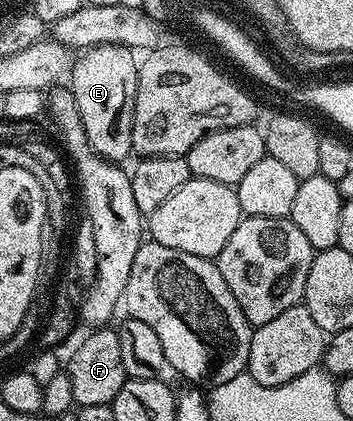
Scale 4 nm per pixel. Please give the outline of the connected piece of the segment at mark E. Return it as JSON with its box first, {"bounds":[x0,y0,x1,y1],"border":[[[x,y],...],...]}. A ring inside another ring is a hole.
{"bounds":[68,45,139,163],"border":[[[124,45],[92,46],[73,62],[68,88],[74,95],[87,141],[92,150],[113,163],[122,163],[133,152],[133,99],[137,93],[139,60]]]}

